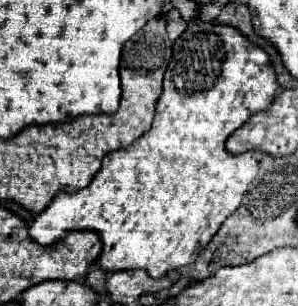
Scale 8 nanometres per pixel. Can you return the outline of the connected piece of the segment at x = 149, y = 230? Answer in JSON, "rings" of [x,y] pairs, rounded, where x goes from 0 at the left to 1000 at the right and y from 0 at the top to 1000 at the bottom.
{"rings":[[[671,65],[638,78],[584,137],[584,176],[550,242],[550,288],[503,431],[450,458],[450,471],[356,503],[336,562],[282,621],[181,641],[154,686],[114,712],[94,752],[101,778],[141,804],[174,804],[235,752],[329,758],[342,824],[322,863],[356,889],[477,876],[510,908],[544,908],[604,869],[651,863],[745,725],[805,673],[819,627],[866,562],[872,497],[779,510],[752,484],[765,444],[826,405],[846,373],[906,353],[933,294],[899,176],[832,144],[826,118],[779,85],[711,85]]]}

